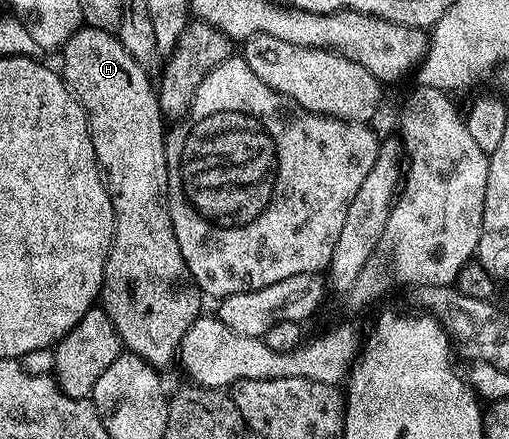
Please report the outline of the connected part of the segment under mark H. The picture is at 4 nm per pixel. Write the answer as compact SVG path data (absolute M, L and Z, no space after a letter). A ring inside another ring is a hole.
M82 25L81 29L76 30L65 41L59 57L61 57L59 73L65 79L67 88L81 101L81 107L85 109L85 115L89 121L89 131L91 132L91 144L95 148L95 156L97 157L97 167L101 169L101 177L105 180L105 187L113 205L113 243L109 249L109 259L105 261L105 279L101 285L100 305L111 316L111 320L117 329L117 334L121 337L122 347L128 353L138 354L142 360L150 362L155 368L169 366L178 357L181 341L187 332L187 328L191 328L193 321L202 313L201 301L203 301L203 295L197 289L197 281L193 279L191 272L187 268L187 260L183 260L183 252L179 252L179 240L175 240L175 228L173 227L171 212L169 211L167 156L165 155L167 122L166 119L161 117L161 109L159 108L159 100L157 99L154 83L152 81L149 83L149 78L145 75L148 74L146 67L139 65L131 56L131 52L127 52L127 48L123 48L123 44L117 38L116 33L107 30Z

